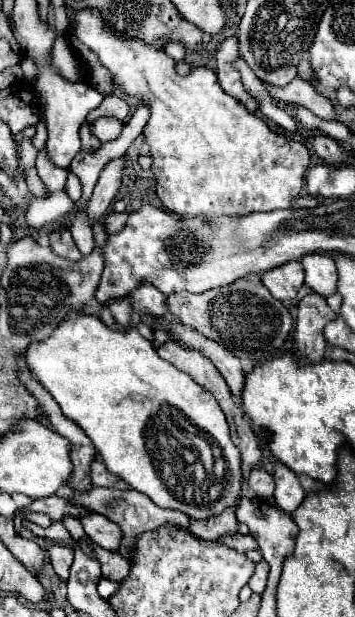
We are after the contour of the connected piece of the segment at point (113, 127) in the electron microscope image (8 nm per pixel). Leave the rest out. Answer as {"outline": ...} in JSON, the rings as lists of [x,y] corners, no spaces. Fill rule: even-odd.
{"outline":[[[101,117],[101,119],[89,123],[91,135],[95,135],[97,139],[101,139],[103,143],[117,139],[119,133],[121,133],[121,129],[123,129],[123,123],[117,121],[117,119],[113,119],[113,117]]]}

